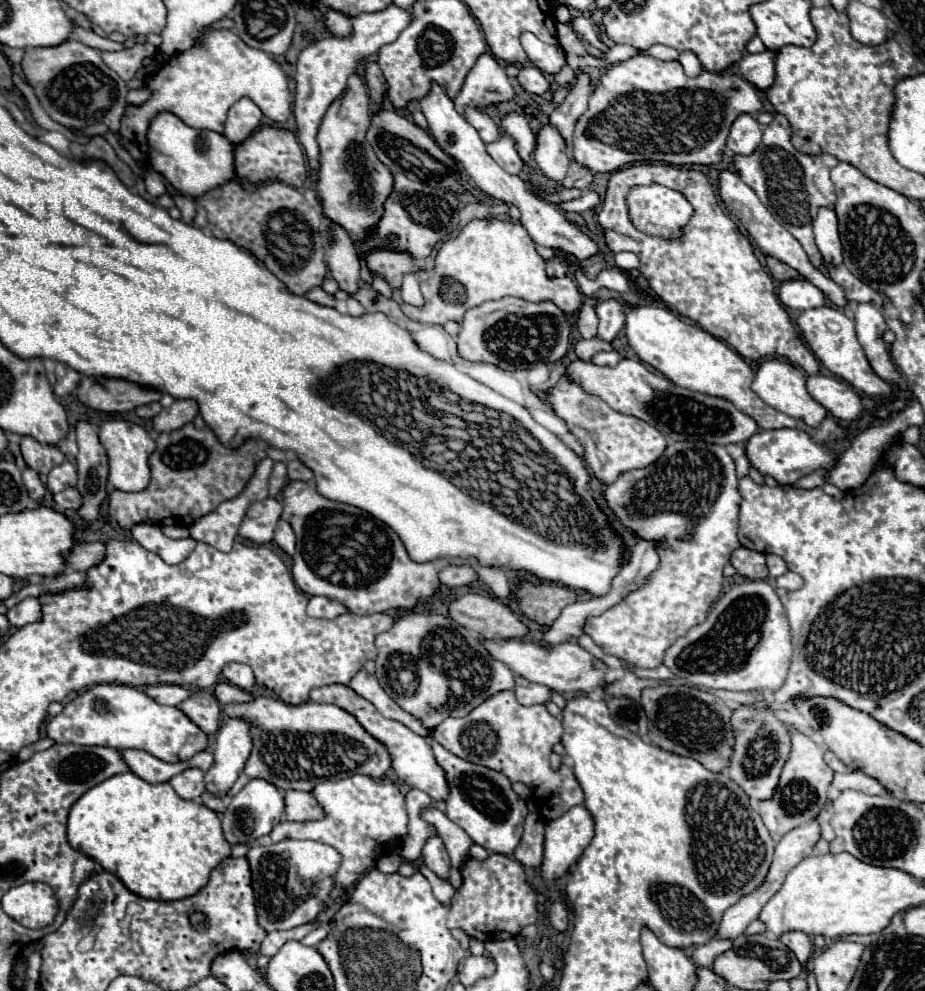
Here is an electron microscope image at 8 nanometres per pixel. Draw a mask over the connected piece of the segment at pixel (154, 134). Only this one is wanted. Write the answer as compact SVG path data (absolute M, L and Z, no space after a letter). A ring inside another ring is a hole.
M159 112L147 130L149 142L149 162L151 166L167 178L167 182L185 196L201 196L211 188L217 188L235 178L233 162L233 144L217 132L197 130L183 124L171 112Z

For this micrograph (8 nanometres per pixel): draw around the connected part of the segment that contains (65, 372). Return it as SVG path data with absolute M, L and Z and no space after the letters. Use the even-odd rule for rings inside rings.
M57 362L55 376L57 376L57 384L53 386L55 396L67 396L67 394L71 394L71 392L77 388L79 374L77 374L75 370L71 370L69 366L65 366L65 364Z

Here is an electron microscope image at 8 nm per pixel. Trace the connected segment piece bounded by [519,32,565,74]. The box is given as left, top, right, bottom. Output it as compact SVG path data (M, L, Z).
M531 32L521 34L521 46L527 52L527 58L545 74L557 74L565 66L565 52L557 46L541 42Z

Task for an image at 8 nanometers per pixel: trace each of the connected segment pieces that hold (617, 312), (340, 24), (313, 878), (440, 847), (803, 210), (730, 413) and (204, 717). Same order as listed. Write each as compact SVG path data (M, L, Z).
M615 298L601 302L597 306L597 316L599 316L599 334L597 336L605 342L611 342L625 326L625 308Z
M337 10L327 12L325 24L337 36L349 36L351 34L351 20L347 16L343 16L341 12L337 12Z
M283 840L269 846L251 846L247 852L259 924L267 930L291 930L313 922L329 898L333 876L341 864L335 848L315 840Z
M433 836L427 840L425 848L423 848L423 862L429 870L433 870L441 880L449 882L449 870L451 870L451 862L449 862L449 854L445 850L445 844L441 842L439 836Z
M775 114L773 122L763 130L763 140L751 156L735 156L735 170L741 180L759 196L759 200L767 208L773 208L773 216L787 232L791 232L799 240L809 262L815 268L819 268L823 260L813 240L813 218L817 216L819 206L833 208L835 204L837 196L829 172L837 162L839 160L831 154L809 156L795 150L795 146L791 144L791 126L781 114Z
M623 358L613 368L601 368L591 362L575 360L569 364L567 374L575 382L579 382L585 392L603 398L617 412L645 420L647 424L661 430L669 440L691 438L727 446L727 444L747 442L755 432L759 432L757 422L751 416L737 410L729 400L675 386L665 376L657 376L655 372L647 370L647 366L641 360Z
M199 690L193 692L183 704L179 704L179 710L197 724L205 734L213 734L219 728L219 718L221 718L221 706L215 700L213 694Z

